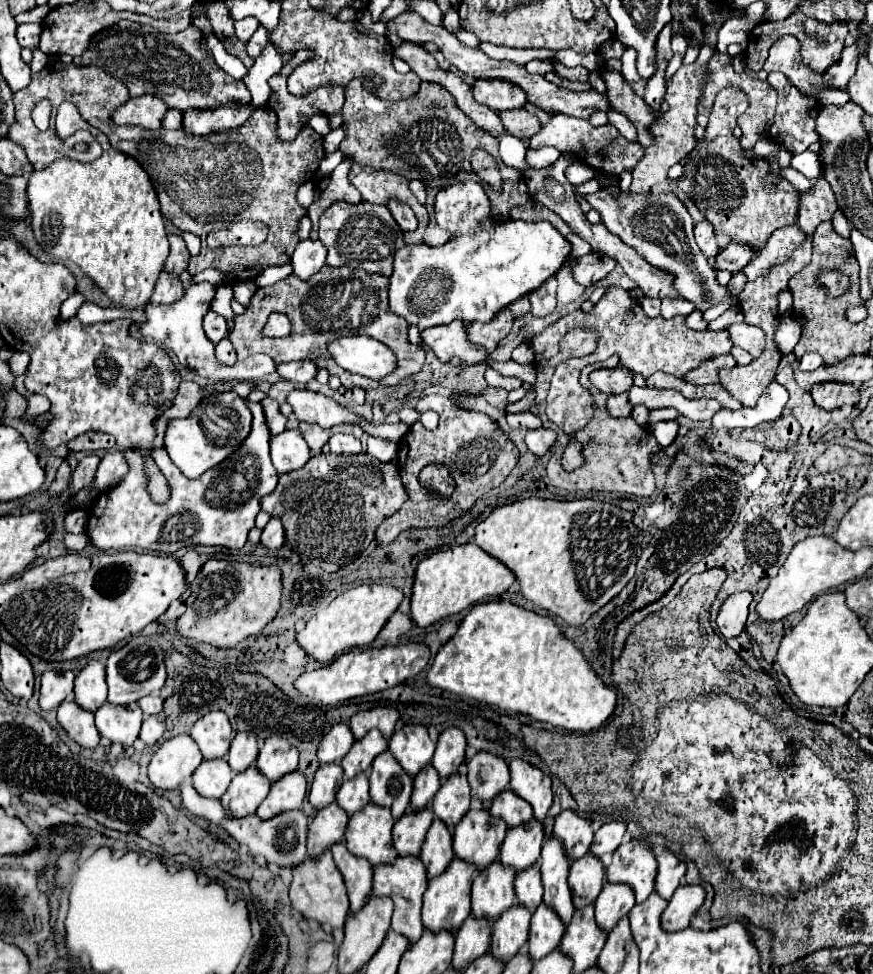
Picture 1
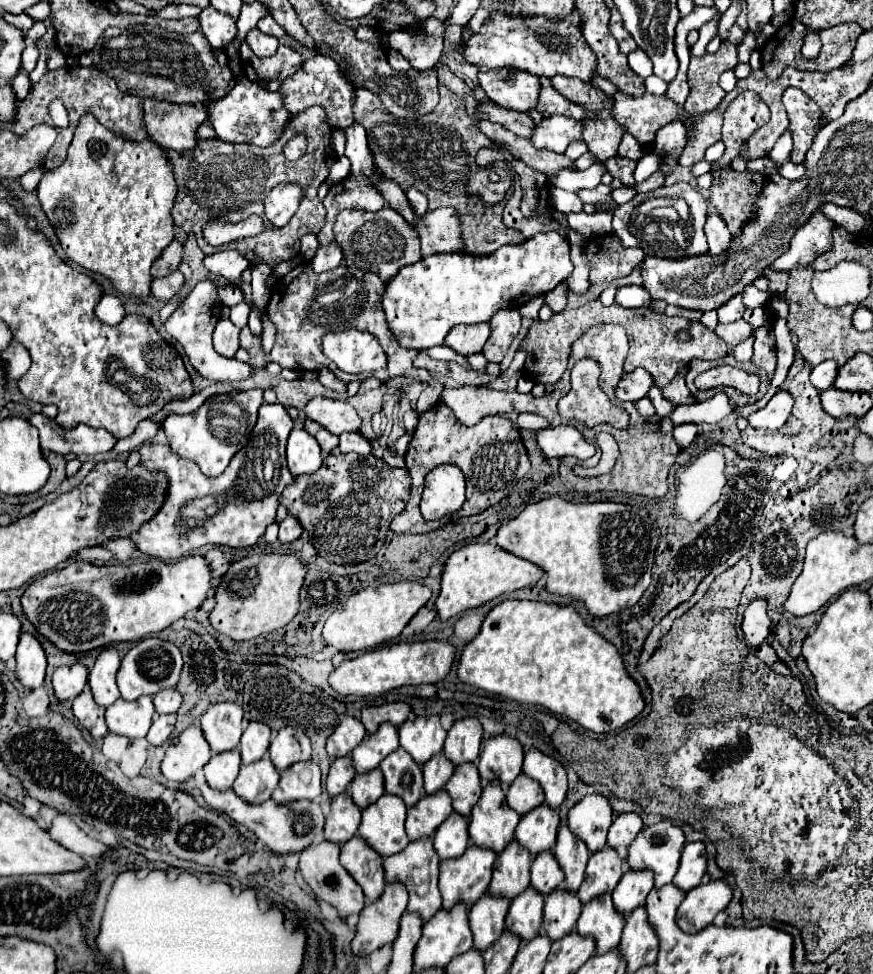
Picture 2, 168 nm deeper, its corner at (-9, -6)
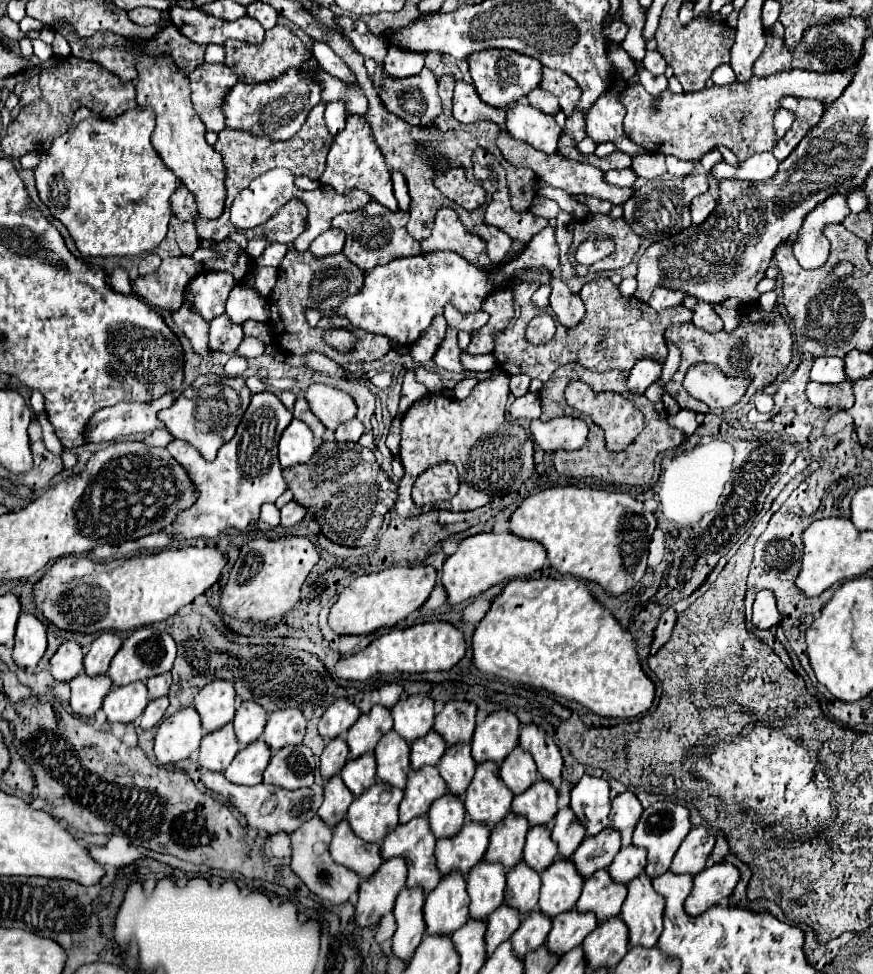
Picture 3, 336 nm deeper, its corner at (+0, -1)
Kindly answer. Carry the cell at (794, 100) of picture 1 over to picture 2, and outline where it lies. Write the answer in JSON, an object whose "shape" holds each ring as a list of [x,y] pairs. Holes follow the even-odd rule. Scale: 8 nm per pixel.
{"shape":[[[789,87],[783,93],[783,105],[789,115],[789,131],[795,143],[791,151],[791,161],[803,163],[807,149],[811,147],[817,131],[821,129],[823,113],[815,101],[811,101],[801,89],[795,87]]]}

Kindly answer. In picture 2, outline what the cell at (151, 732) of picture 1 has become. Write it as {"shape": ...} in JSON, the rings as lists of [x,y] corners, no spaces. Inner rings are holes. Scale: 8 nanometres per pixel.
{"shape":[[[175,713],[171,715],[157,715],[149,733],[147,733],[147,741],[151,745],[163,745],[167,741],[167,737],[171,735],[175,727]]]}

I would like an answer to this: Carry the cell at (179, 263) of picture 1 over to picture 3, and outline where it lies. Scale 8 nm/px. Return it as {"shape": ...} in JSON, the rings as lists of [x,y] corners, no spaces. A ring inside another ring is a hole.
{"shape":[[[148,254],[146,258],[140,260],[138,270],[140,270],[140,274],[150,274],[150,272],[156,272],[158,266],[160,266],[160,256],[158,254]]]}

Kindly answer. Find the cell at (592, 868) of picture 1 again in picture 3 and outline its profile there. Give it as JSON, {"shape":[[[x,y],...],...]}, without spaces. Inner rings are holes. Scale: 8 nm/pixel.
{"shape":[[[614,828],[602,830],[598,836],[586,836],[578,850],[574,852],[572,860],[578,872],[588,878],[600,868],[608,868],[614,856],[620,850],[620,832]]]}

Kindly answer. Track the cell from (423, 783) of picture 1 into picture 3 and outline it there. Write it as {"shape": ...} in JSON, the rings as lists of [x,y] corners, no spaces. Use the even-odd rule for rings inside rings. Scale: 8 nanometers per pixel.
{"shape":[[[428,732],[426,736],[418,738],[412,744],[412,754],[410,754],[410,764],[414,770],[422,768],[422,766],[436,766],[442,758],[442,754],[446,752],[446,742],[442,740],[442,736],[438,736],[438,732]]]}

